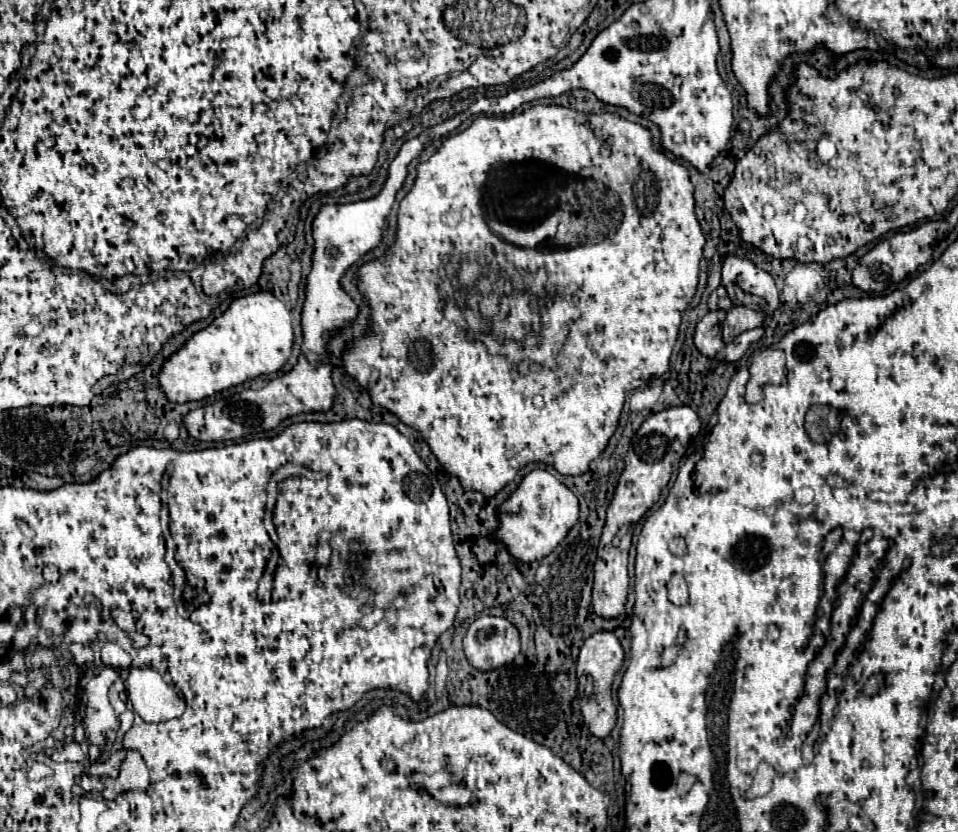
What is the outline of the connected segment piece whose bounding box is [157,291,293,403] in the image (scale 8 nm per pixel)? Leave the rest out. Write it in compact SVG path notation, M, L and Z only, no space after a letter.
M269 291L235 299L229 309L177 349L159 369L159 387L173 403L199 401L213 391L241 385L259 375L281 369L293 347L291 311Z

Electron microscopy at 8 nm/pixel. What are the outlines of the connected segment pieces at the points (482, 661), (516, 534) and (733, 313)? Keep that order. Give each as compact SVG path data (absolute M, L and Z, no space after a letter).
M479 617L467 629L463 647L473 667L477 667L479 671L493 671L493 669L511 665L519 655L519 631L505 617Z
M535 469L517 487L517 491L499 507L499 527L495 537L503 541L509 553L523 563L543 559L569 533L579 519L579 501L559 479L545 469Z
M733 307L731 311L727 311L727 319L723 323L723 341L731 343L739 333L763 325L763 319L763 313L751 311L747 307Z

